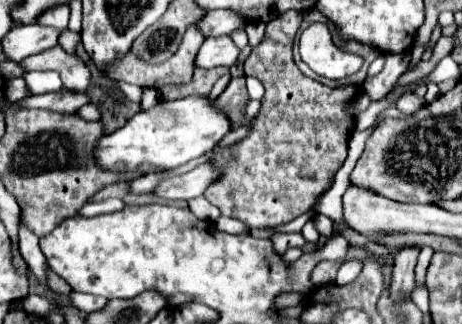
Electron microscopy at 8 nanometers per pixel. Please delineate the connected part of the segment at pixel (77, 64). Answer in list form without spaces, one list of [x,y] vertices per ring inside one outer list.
[[[60,45],[48,49],[46,53],[38,53],[34,57],[26,57],[20,61],[26,71],[58,71],[62,83],[70,91],[86,91],[90,83],[90,71],[80,61],[80,57],[66,53]]]

